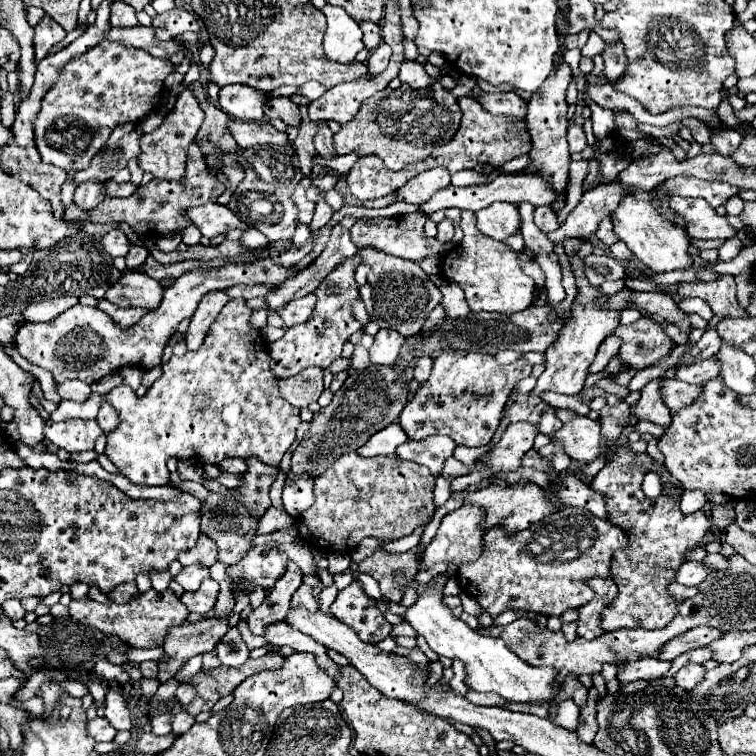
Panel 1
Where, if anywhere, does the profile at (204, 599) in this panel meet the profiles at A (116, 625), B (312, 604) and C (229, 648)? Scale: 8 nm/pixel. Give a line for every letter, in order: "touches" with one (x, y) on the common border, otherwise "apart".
A: touches (184, 604)
B: apart
C: apart

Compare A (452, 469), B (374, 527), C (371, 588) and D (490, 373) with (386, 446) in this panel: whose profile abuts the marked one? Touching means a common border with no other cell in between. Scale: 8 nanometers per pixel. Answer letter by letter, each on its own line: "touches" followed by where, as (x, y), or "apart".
A: apart
B: touches (374, 456)
C: apart
D: touches (402, 429)

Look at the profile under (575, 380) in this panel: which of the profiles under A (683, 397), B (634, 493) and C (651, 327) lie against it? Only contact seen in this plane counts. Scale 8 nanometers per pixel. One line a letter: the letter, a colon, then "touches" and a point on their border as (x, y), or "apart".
A: apart
B: apart
C: touches (613, 329)

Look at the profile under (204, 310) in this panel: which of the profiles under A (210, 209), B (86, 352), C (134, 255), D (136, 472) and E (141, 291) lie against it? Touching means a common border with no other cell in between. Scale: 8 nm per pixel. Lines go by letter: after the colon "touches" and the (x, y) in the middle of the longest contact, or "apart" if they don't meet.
A: apart
B: touches (202, 297)
C: apart
D: touches (209, 328)
E: apart

